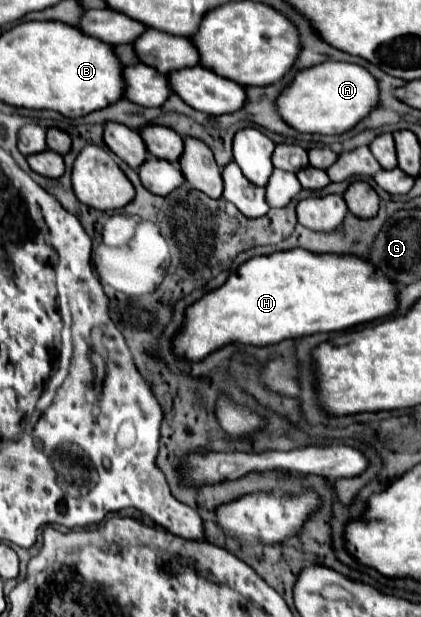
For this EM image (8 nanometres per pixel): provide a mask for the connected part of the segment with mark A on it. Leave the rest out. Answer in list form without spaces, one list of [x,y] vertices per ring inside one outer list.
[[[325,61],[309,69],[301,69],[293,81],[275,99],[279,117],[299,133],[341,135],[355,127],[379,103],[379,89],[373,75],[355,65],[341,61]]]

